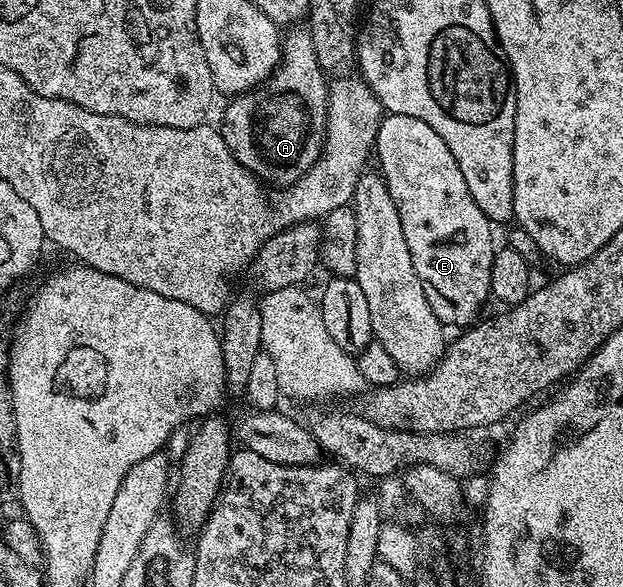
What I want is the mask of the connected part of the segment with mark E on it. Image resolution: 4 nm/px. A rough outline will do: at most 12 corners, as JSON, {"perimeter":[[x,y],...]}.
{"perimeter":[[386,114],[377,167],[444,326],[491,299],[495,229],[448,142]]}

